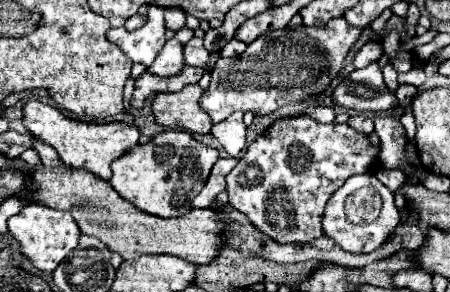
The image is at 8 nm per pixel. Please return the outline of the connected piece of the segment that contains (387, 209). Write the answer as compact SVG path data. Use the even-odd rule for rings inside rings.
M364 172L364 174L354 174L354 176L350 176L350 178L344 182L344 186L338 188L338 190L330 196L330 200L326 202L324 216L322 216L322 230L324 230L324 236L332 238L342 250L354 252L354 254L368 254L368 252L374 252L376 248L380 248L380 246L384 244L384 240L388 238L388 234L392 234L392 230L398 226L398 222L400 222L400 212L398 212L398 208L396 208L396 204L394 204L394 192L390 192L372 172ZM362 186L376 186L378 194L382 196L382 212L380 212L380 216L378 216L372 224L368 224L368 226L356 226L356 224L348 222L348 220L346 220L346 214L344 214L344 200L346 200L346 196L352 194L354 190L362 188Z

